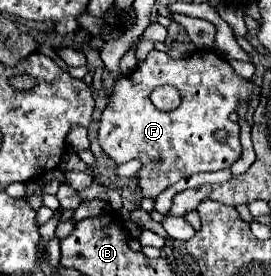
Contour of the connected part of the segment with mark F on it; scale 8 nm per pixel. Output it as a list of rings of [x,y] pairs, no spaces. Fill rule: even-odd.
[[[153,49],[141,65],[115,83],[113,97],[101,117],[99,143],[117,165],[131,159],[143,163],[135,181],[143,197],[153,199],[181,177],[229,169],[241,157],[239,125],[229,121],[229,113],[237,109],[239,99],[249,101],[251,89],[253,85],[239,77],[231,65],[213,51],[197,51],[191,57],[173,59],[165,51]],[[159,85],[179,89],[181,105],[177,109],[159,111],[151,105],[149,93]],[[219,129],[227,131],[227,141],[221,145],[219,139],[215,139],[215,131]]]

